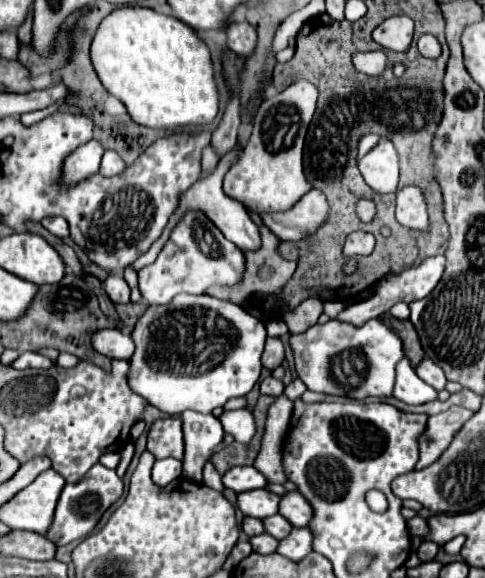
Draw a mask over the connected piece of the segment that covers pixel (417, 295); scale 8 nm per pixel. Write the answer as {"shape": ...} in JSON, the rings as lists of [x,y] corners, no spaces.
{"shape":[[[433,256],[433,258],[427,258],[423,260],[417,268],[411,268],[411,270],[405,270],[401,272],[399,276],[387,276],[379,282],[379,288],[376,289],[375,294],[367,300],[361,300],[361,302],[355,302],[351,306],[347,306],[339,316],[337,320],[343,320],[343,322],[349,322],[349,324],[365,324],[367,320],[371,318],[377,318],[385,312],[389,312],[391,306],[395,306],[397,302],[413,302],[413,300],[421,300],[425,296],[429,296],[433,292],[433,288],[439,284],[441,276],[445,272],[445,256]]]}

